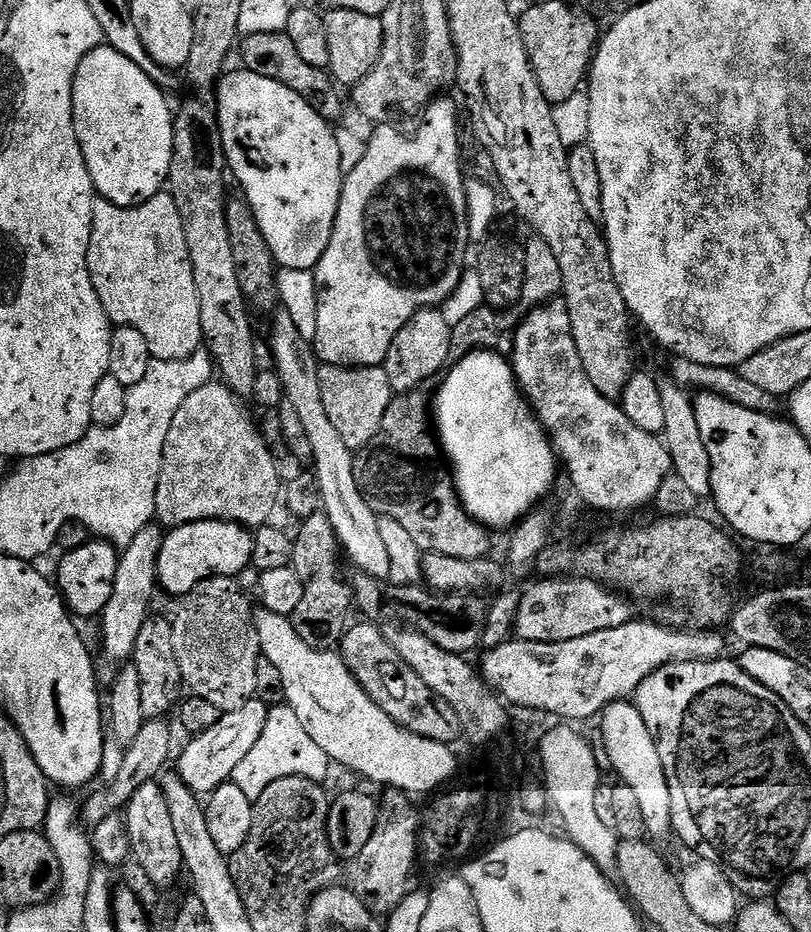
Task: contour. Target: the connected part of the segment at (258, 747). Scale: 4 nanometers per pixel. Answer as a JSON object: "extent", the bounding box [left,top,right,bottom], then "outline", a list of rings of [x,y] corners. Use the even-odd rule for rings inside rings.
{"extent":[231,706,328,801],"outline":[[[272,706],[268,710],[266,730],[262,730],[262,738],[258,738],[258,743],[250,749],[250,754],[242,758],[238,770],[234,770],[231,783],[236,784],[238,790],[246,794],[246,798],[255,801],[262,798],[262,790],[266,790],[270,782],[278,782],[278,778],[301,776],[317,782],[327,781],[328,767],[328,756],[322,746],[318,746],[318,742],[306,734],[306,726],[298,722],[298,714],[294,714],[294,710],[287,706]]]}

